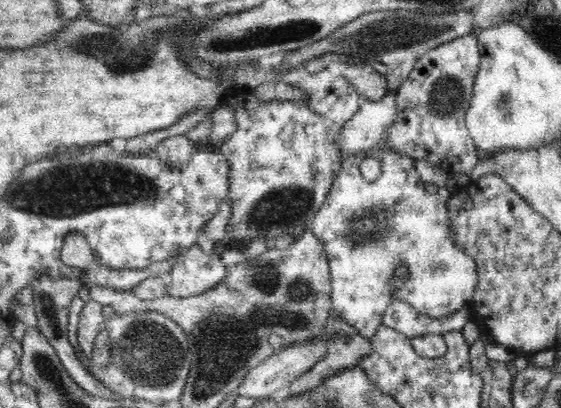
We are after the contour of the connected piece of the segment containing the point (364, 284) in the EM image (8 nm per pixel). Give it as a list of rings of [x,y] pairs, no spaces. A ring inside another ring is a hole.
[[[386,146],[344,156],[326,202],[315,213],[310,225],[310,229],[324,244],[328,257],[332,288],[331,317],[344,318],[344,322],[352,324],[361,336],[367,338],[374,337],[376,329],[383,324],[382,315],[394,300],[408,301],[418,312],[440,318],[460,309],[467,311],[478,285],[476,261],[458,246],[456,238],[452,238],[448,218],[450,191],[444,188],[432,195],[414,165],[413,158],[399,155]],[[367,158],[374,158],[382,165],[378,179],[372,183],[366,181],[358,168]],[[401,262],[408,266],[407,280],[396,288],[390,286],[390,281]]]

